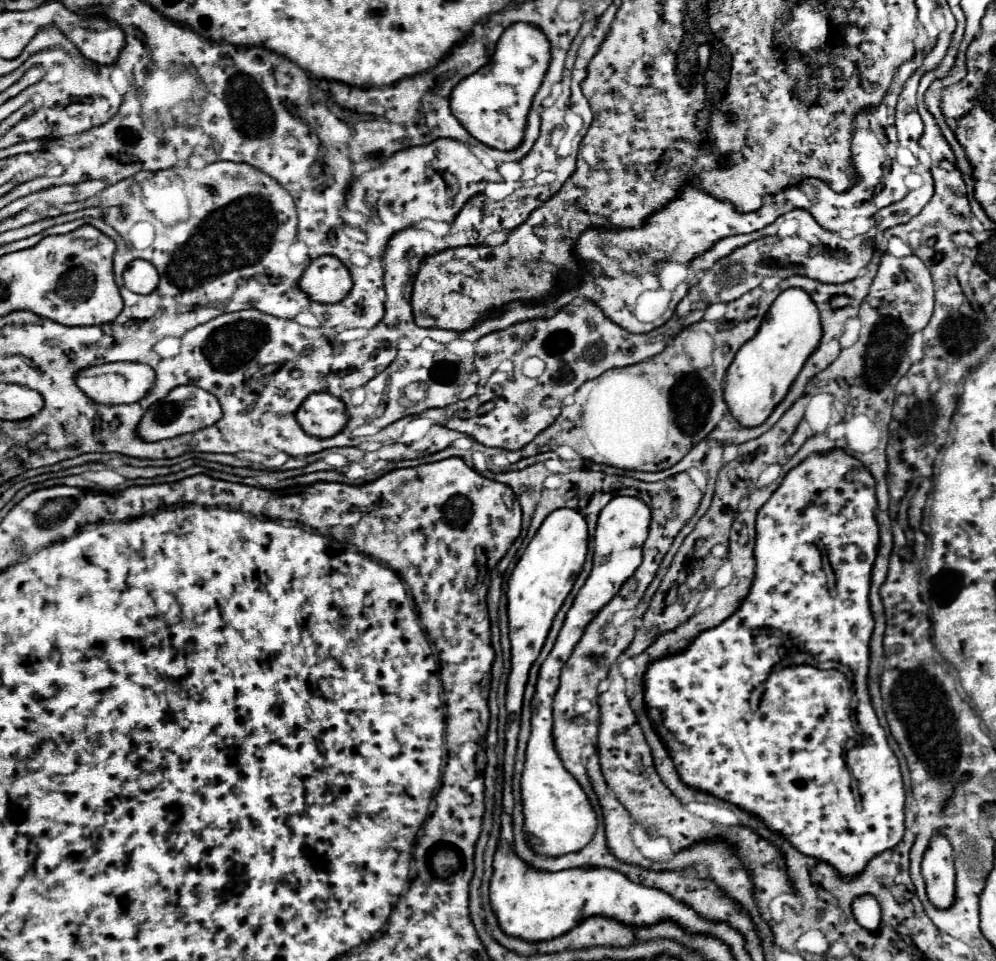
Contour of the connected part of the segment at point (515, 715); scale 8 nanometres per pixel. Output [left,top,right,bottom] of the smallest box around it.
[500,509,588,842]

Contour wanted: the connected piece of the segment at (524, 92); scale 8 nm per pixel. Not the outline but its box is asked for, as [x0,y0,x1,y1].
[450,23,550,151]

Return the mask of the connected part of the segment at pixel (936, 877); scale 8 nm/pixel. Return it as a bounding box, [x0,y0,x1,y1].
[922,835,956,911]

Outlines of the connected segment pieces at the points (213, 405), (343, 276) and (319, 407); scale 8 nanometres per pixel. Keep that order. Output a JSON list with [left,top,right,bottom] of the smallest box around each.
[[138,385,222,441],[300,255,352,303],[296,393,348,439]]

